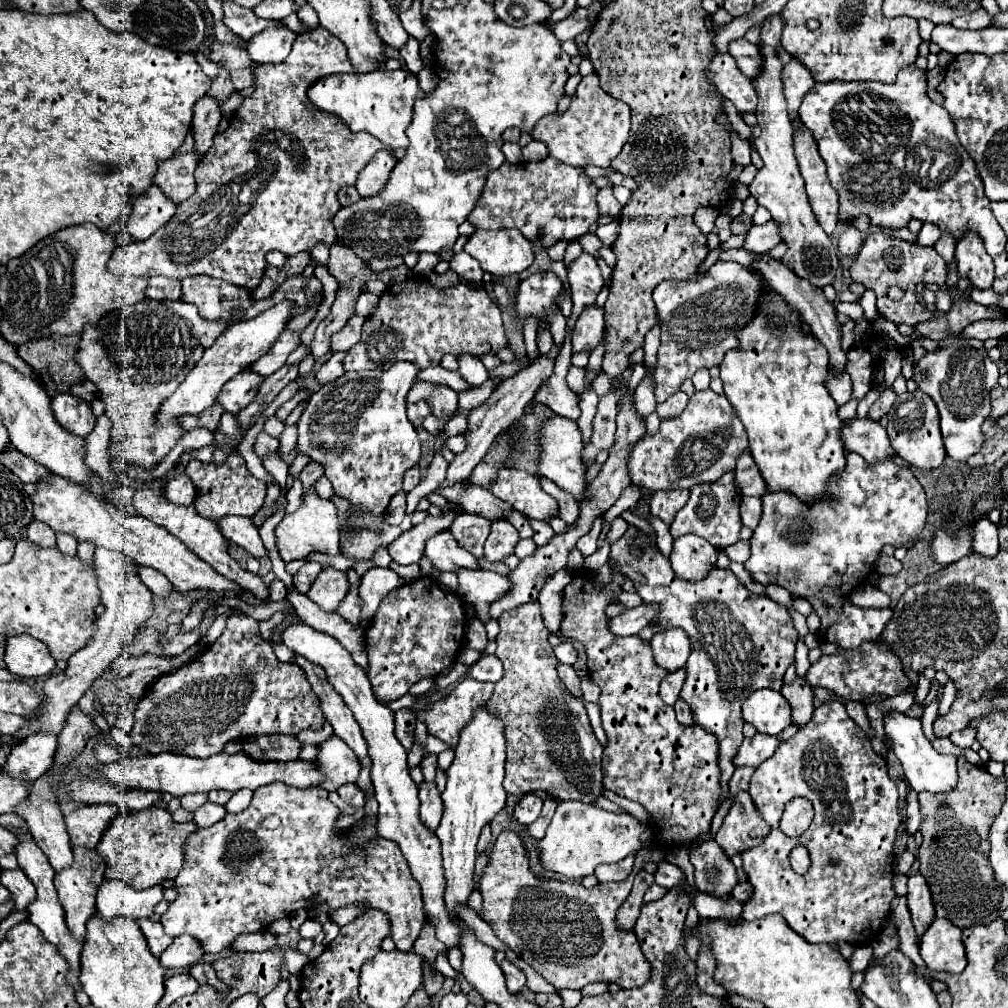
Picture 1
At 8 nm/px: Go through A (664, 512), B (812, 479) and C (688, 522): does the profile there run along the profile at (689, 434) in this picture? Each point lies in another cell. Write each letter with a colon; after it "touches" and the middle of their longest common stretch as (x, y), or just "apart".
A: touches (670, 488)
B: touches (738, 418)
C: touches (713, 480)

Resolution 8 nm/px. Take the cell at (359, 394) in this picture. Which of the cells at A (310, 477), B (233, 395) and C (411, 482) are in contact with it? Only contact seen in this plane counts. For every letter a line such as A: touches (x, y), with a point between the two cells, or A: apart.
A: touches (319, 464)
B: apart
C: touches (404, 475)

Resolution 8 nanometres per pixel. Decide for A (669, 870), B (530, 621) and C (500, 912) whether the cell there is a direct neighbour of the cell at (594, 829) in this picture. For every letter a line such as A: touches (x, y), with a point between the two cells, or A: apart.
A: apart
B: touches (576, 800)
C: touches (643, 848)

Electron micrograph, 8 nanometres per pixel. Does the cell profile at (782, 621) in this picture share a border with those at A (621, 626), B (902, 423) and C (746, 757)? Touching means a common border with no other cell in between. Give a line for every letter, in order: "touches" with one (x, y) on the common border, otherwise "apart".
A: touches (656, 610)
B: apart
C: touches (736, 753)

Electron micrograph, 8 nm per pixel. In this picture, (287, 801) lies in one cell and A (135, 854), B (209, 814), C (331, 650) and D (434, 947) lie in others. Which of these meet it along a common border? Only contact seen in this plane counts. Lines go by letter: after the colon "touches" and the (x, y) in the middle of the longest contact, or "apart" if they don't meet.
A: touches (183, 854)
B: touches (213, 824)
C: touches (405, 859)
D: touches (418, 933)

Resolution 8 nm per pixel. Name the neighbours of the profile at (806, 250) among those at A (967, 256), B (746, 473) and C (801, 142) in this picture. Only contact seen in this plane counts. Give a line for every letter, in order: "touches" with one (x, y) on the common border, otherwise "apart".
A: apart
B: apart
C: touches (805, 188)

